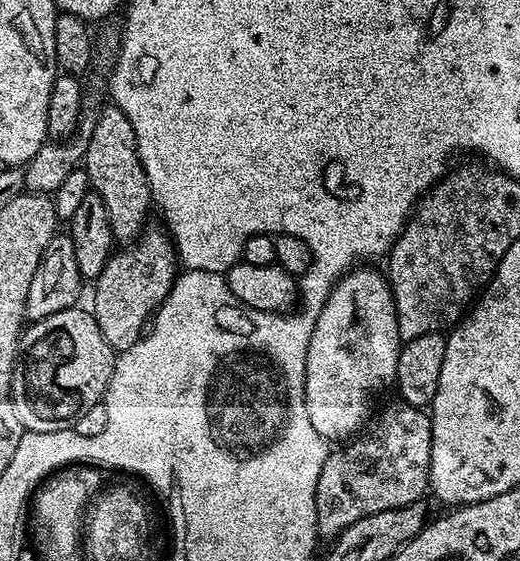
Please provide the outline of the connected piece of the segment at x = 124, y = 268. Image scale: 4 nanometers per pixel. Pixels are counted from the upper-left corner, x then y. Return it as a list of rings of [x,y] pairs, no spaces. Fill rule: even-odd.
[[[144,228],[134,241],[126,247],[120,248],[123,249],[120,253],[119,250],[112,252],[111,258],[107,260],[101,271],[101,275],[95,278],[93,282],[93,288],[95,288],[95,306],[93,306],[95,322],[97,327],[101,327],[101,335],[105,335],[109,347],[116,351],[130,349],[139,340],[141,334],[148,328],[155,310],[162,305],[163,300],[170,295],[171,289],[175,285],[177,276],[175,245],[162,228],[159,228],[160,230],[151,228]]]

